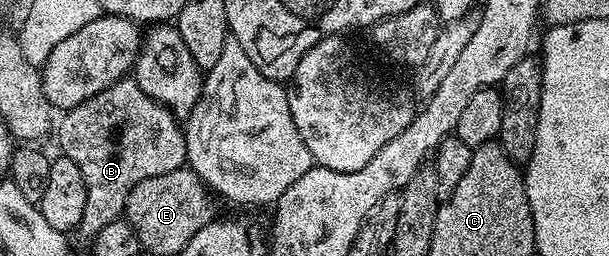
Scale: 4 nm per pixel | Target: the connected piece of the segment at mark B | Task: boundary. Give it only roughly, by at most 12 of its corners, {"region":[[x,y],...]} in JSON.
{"region":[[132,79],[56,125],[96,234],[187,164],[183,126]]}

